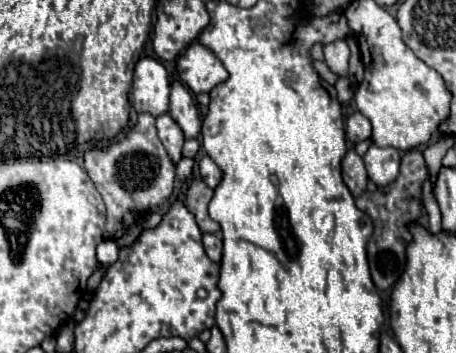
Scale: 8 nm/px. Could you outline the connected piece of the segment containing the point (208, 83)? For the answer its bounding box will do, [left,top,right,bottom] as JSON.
[176,44,228,92]

